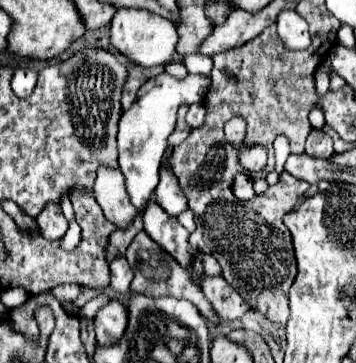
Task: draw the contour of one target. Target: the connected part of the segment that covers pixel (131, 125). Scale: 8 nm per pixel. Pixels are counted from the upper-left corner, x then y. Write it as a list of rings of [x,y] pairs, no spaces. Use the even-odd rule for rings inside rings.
[[[158,74],[138,90],[136,102],[132,102],[132,106],[122,112],[118,130],[120,172],[124,174],[130,202],[138,210],[142,210],[144,204],[150,200],[150,196],[154,194],[158,182],[158,168],[168,148],[168,136],[174,132],[178,106],[202,102],[210,90],[210,84],[212,84],[210,76],[204,74],[188,74],[184,80],[176,80],[168,74]]]

